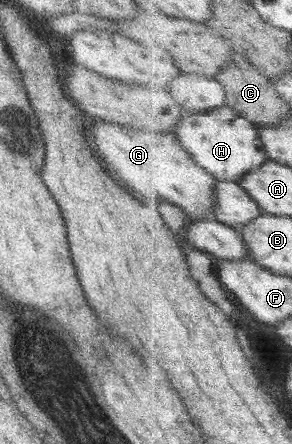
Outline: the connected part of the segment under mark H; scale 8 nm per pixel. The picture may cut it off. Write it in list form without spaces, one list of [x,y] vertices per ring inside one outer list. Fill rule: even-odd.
[[[228,105],[213,107],[203,114],[185,115],[174,129],[174,133],[195,163],[217,180],[238,183],[245,173],[261,167],[264,161],[269,160],[257,125],[245,116],[240,116]]]

